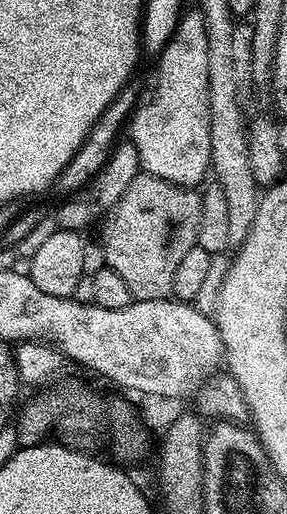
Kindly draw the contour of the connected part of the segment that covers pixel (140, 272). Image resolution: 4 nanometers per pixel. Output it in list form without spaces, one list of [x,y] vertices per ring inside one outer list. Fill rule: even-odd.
[[[138,172],[136,179],[132,179],[132,183],[128,183],[128,191],[124,191],[124,195],[120,195],[120,199],[115,203],[112,212],[109,214],[110,222],[106,225],[106,234],[102,237],[102,253],[106,256],[104,261],[105,268],[116,271],[116,275],[120,275],[120,279],[124,279],[131,298],[135,301],[165,301],[174,292],[172,287],[172,278],[176,276],[176,266],[184,260],[184,254],[192,251],[192,247],[198,244],[198,220],[200,219],[200,199],[201,192],[197,188],[177,185],[176,183],[168,183],[164,179],[160,179],[151,173]]]

